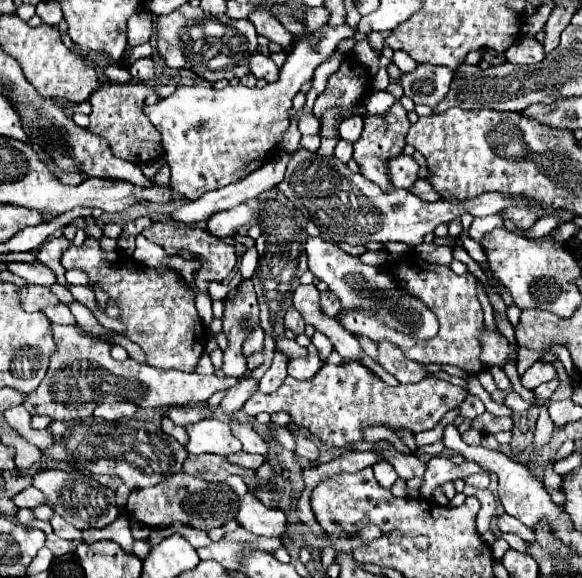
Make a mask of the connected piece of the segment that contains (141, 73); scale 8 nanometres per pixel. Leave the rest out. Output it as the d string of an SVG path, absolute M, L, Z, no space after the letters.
M151 57L139 59L139 61L135 61L133 65L129 65L129 73L133 75L133 81L153 79L153 77L155 77L155 71L153 71L153 61L151 61Z

